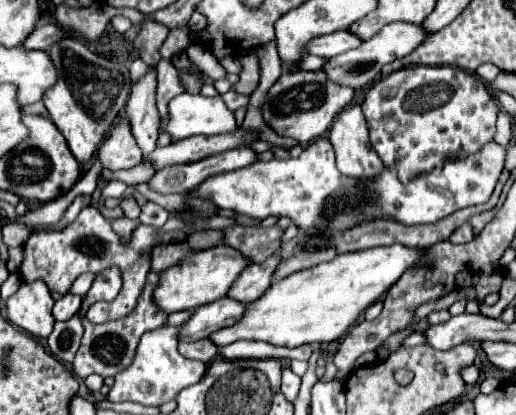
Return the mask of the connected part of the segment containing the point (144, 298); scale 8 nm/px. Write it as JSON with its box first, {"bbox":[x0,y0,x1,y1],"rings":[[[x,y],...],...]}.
{"bbox":[73,271,167,379],"rings":[[[155,271],[147,273],[147,285],[143,287],[143,293],[139,295],[139,305],[135,305],[131,315],[121,317],[119,321],[107,321],[107,323],[101,323],[101,325],[83,319],[85,333],[83,333],[83,339],[81,339],[81,347],[79,347],[79,351],[73,359],[73,373],[79,379],[89,377],[91,373],[97,373],[101,377],[117,375],[121,369],[125,369],[133,361],[139,337],[165,323],[167,315],[163,315],[153,303],[153,291],[157,287],[157,281],[159,281],[159,273],[155,273]]]}

